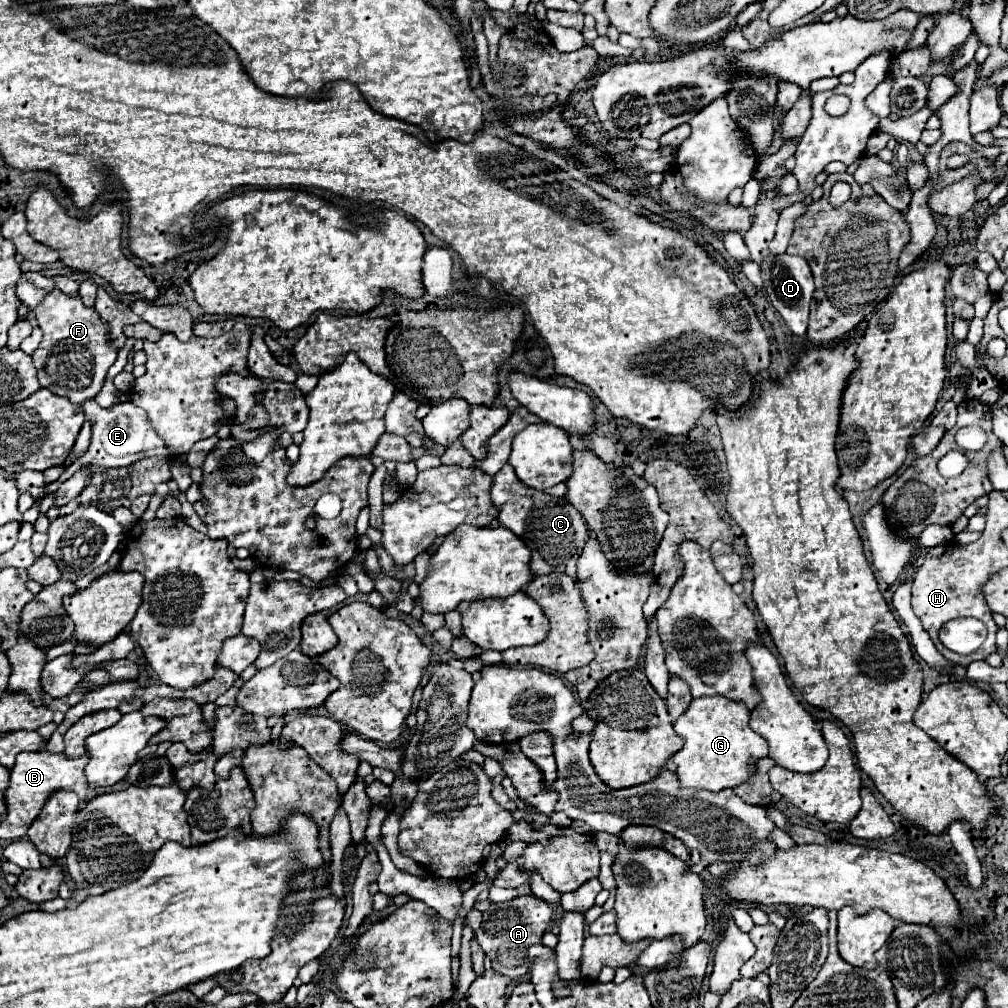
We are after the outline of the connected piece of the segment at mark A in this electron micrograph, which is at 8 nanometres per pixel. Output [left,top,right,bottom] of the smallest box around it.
[476,896,555,980]

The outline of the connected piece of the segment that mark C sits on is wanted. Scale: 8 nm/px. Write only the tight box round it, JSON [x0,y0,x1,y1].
[490,464,590,582]

